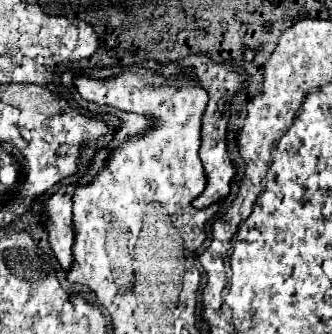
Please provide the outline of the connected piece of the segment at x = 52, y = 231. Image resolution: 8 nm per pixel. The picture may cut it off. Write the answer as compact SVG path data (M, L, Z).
M69 184L69 192L59 190L45 202L49 244L65 272L69 272L69 268L73 264L73 242L75 242L73 216L71 216L73 192L75 192L75 186Z

